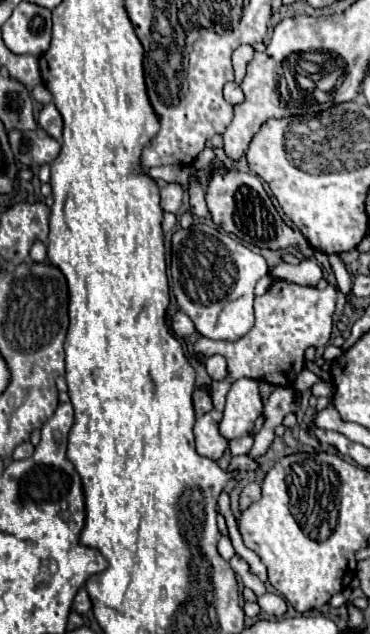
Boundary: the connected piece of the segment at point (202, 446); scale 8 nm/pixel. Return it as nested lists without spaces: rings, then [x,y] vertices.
[[[212,409],[210,413],[202,415],[196,419],[194,425],[194,435],[196,435],[196,451],[204,457],[210,459],[220,459],[224,449],[228,447],[228,441],[220,435],[218,431],[218,423],[222,419],[222,413]]]

